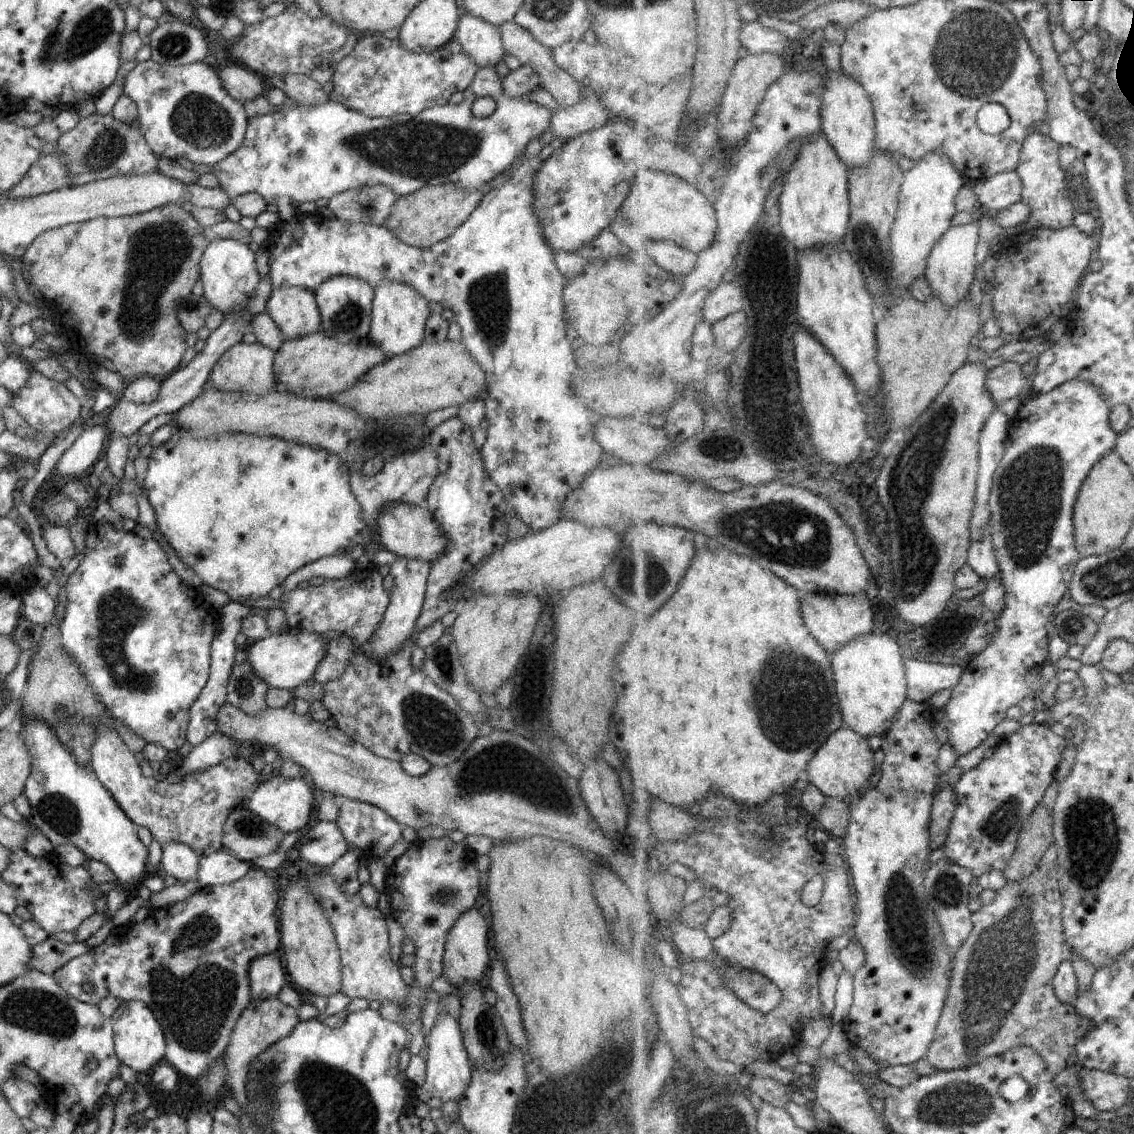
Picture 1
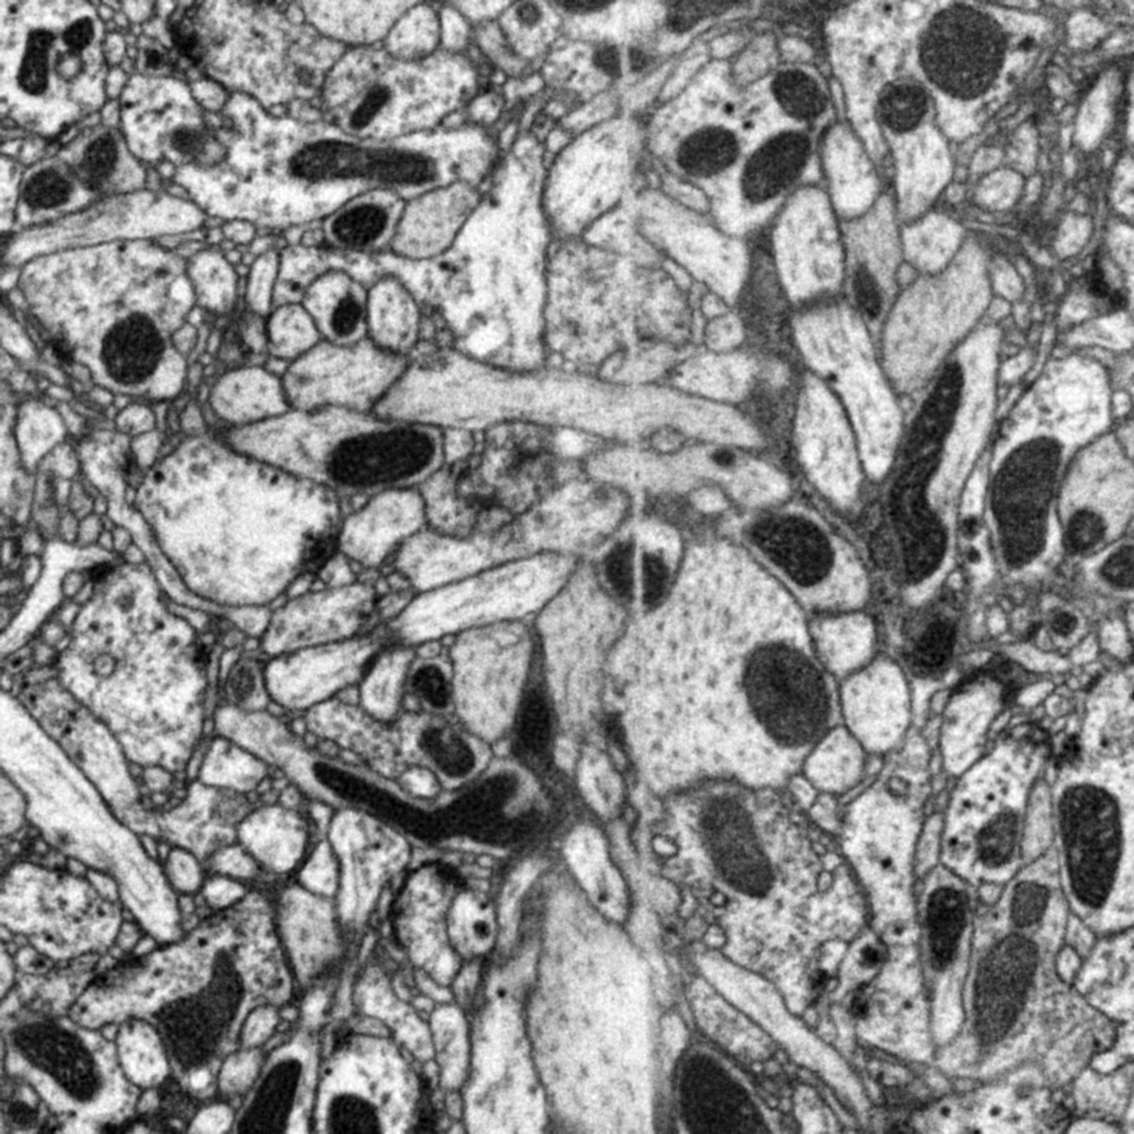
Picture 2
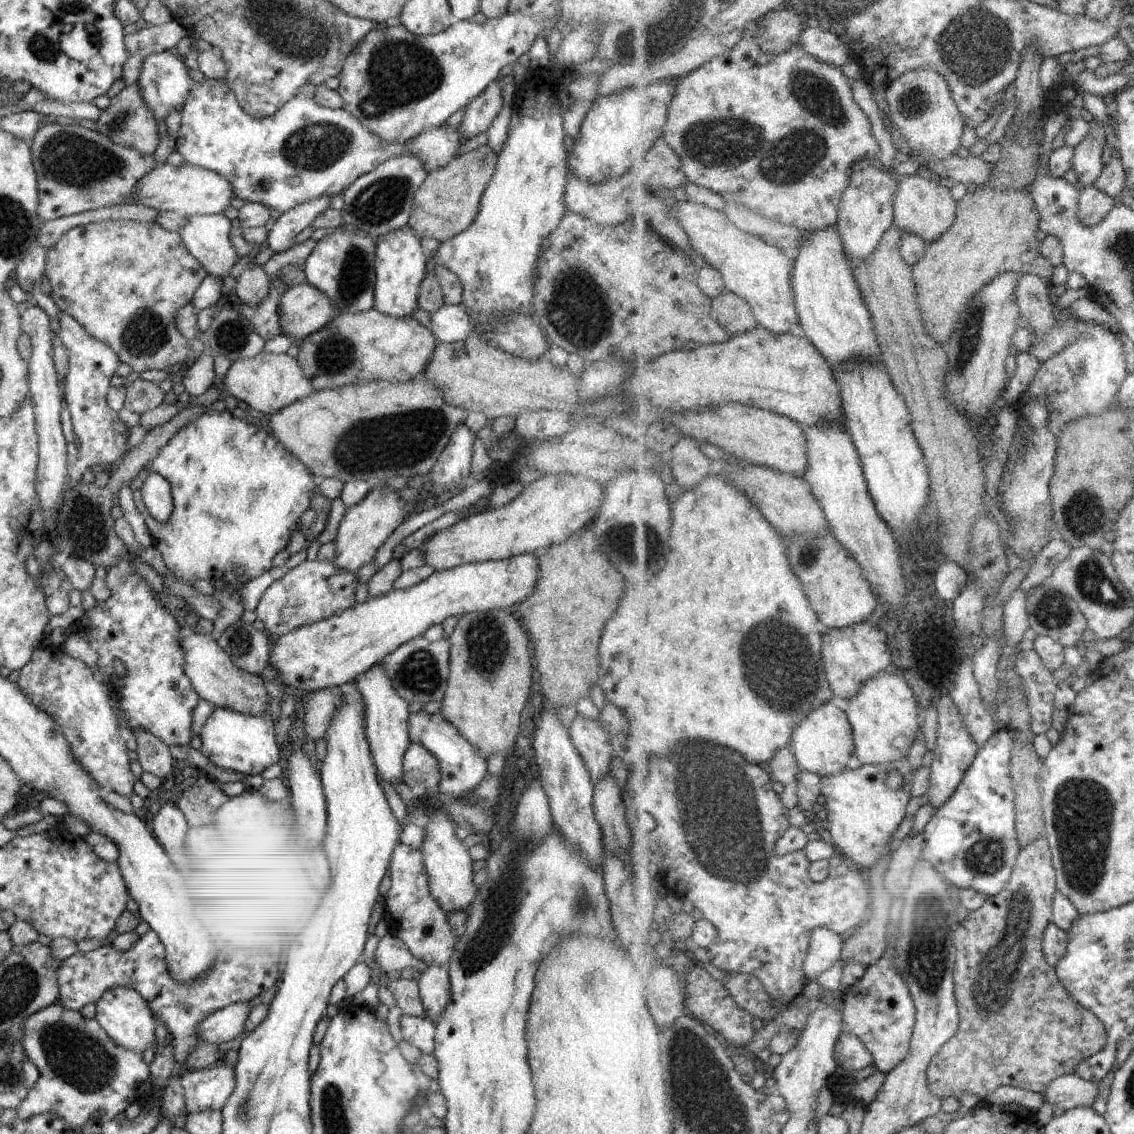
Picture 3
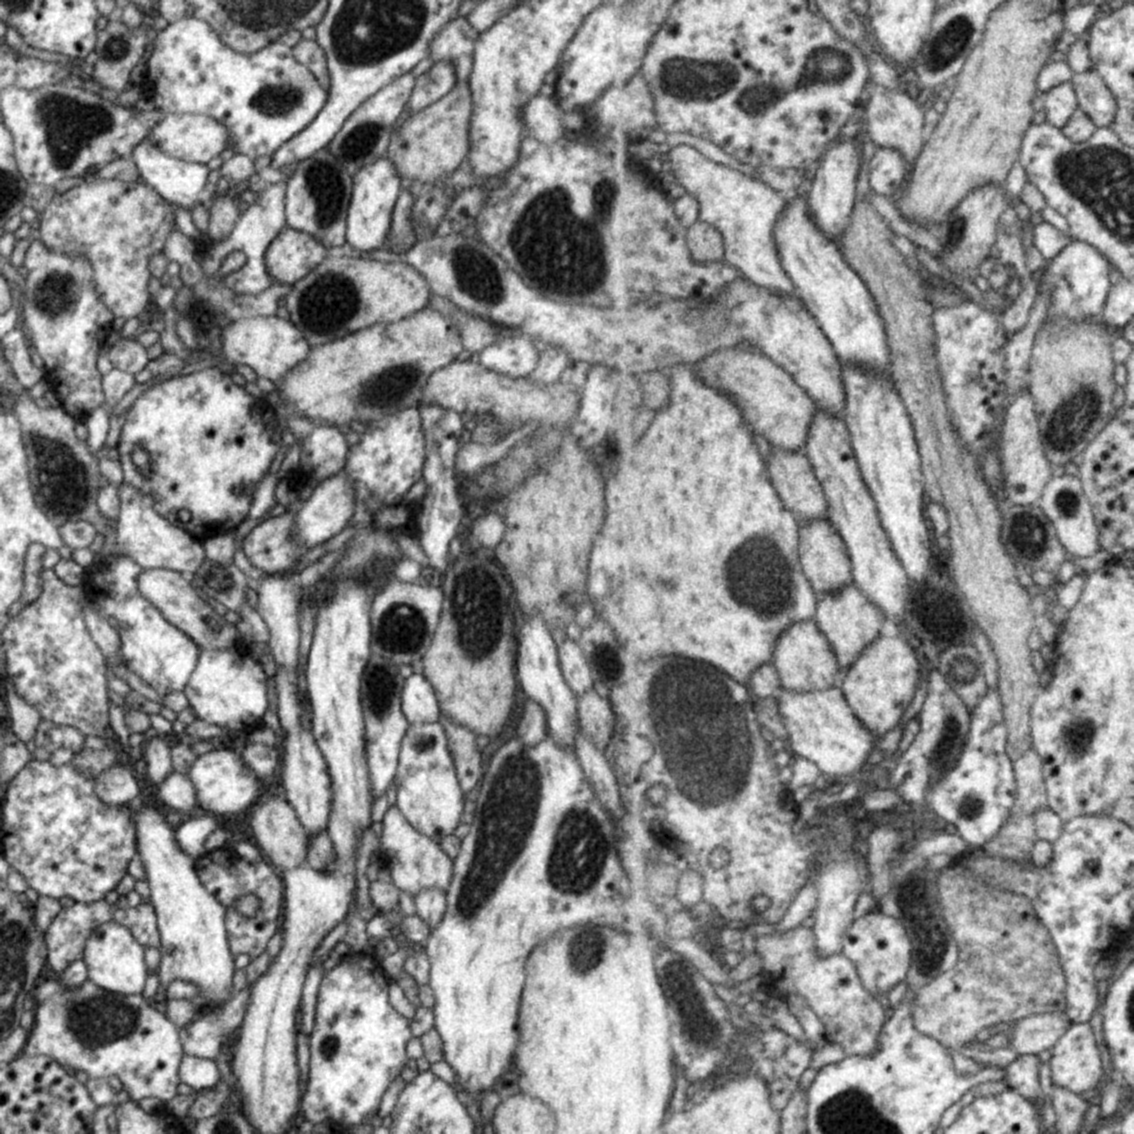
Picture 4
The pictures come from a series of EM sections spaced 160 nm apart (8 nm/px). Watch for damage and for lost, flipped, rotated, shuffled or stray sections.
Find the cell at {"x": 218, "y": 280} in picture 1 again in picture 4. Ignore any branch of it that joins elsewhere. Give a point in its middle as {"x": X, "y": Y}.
{"x": 177, "y": 181}

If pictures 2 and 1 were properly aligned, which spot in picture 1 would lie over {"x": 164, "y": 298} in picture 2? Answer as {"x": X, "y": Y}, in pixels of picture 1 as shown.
{"x": 173, "y": 275}

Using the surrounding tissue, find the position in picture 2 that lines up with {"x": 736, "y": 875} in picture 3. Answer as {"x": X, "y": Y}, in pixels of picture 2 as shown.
{"x": 742, "y": 884}

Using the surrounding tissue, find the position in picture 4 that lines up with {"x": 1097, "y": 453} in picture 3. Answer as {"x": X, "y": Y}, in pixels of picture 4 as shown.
{"x": 1082, "y": 386}

